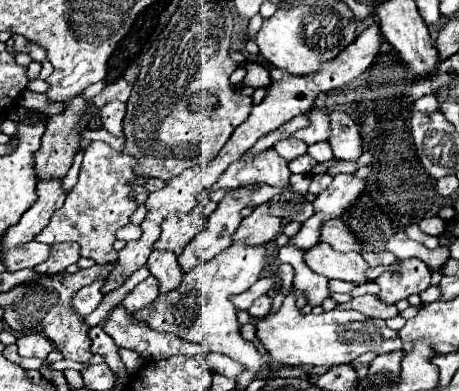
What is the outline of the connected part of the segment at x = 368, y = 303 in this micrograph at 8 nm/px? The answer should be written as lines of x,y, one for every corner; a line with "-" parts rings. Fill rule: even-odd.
376,295
354,297
348,303
338,305
338,309
356,309
356,311
368,315
368,317
382,317
382,319
392,319
392,317
398,315
396,305
386,305

